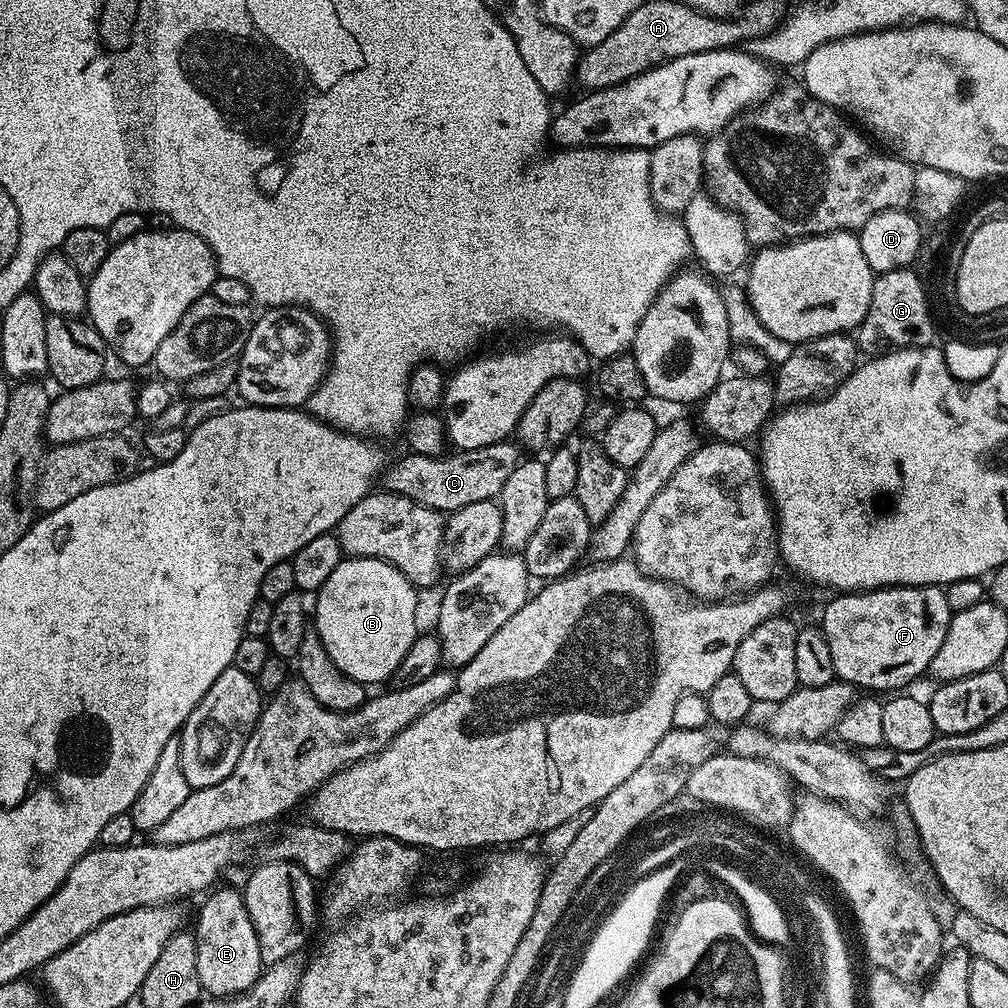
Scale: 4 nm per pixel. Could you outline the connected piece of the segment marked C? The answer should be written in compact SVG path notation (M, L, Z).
M506 439L474 450L456 450L451 453L453 456L404 454L393 468L391 465L383 473L382 488L385 492L402 494L441 514L451 514L474 502L496 500L510 474L514 474L514 466L520 464L522 452L519 451L521 449L511 439Z

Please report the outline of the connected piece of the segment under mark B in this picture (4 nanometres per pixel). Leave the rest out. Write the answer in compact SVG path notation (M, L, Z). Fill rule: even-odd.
M353 556L340 561L330 578L322 582L320 587L324 601L314 608L314 631L322 646L326 646L326 654L330 654L330 662L342 670L354 682L365 686L391 681L398 670L402 658L406 658L406 650L415 642L418 635L416 629L416 595L418 589L392 564L374 558Z

